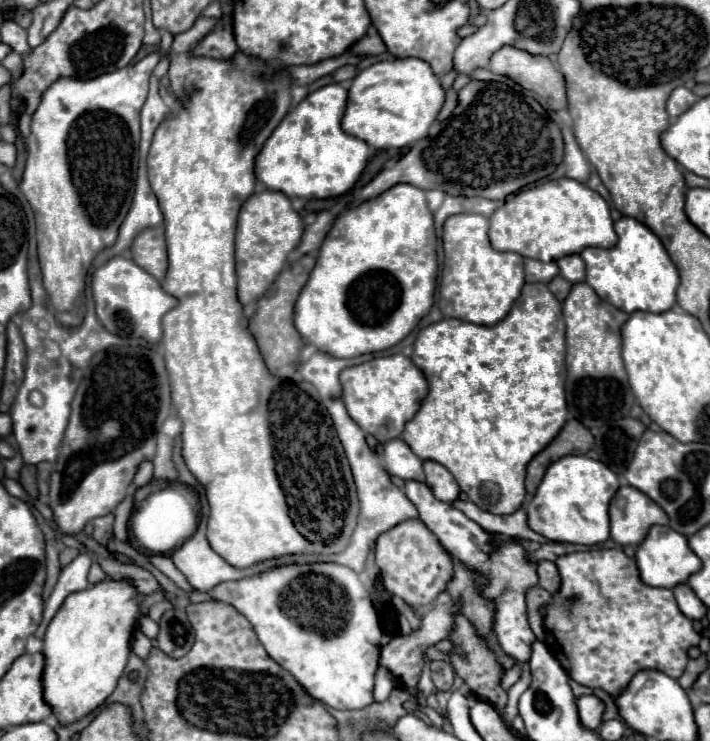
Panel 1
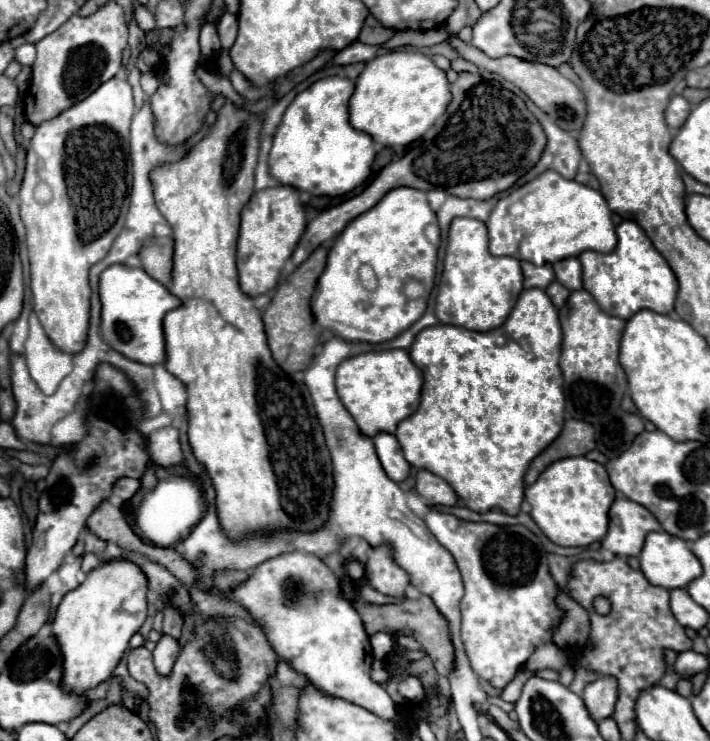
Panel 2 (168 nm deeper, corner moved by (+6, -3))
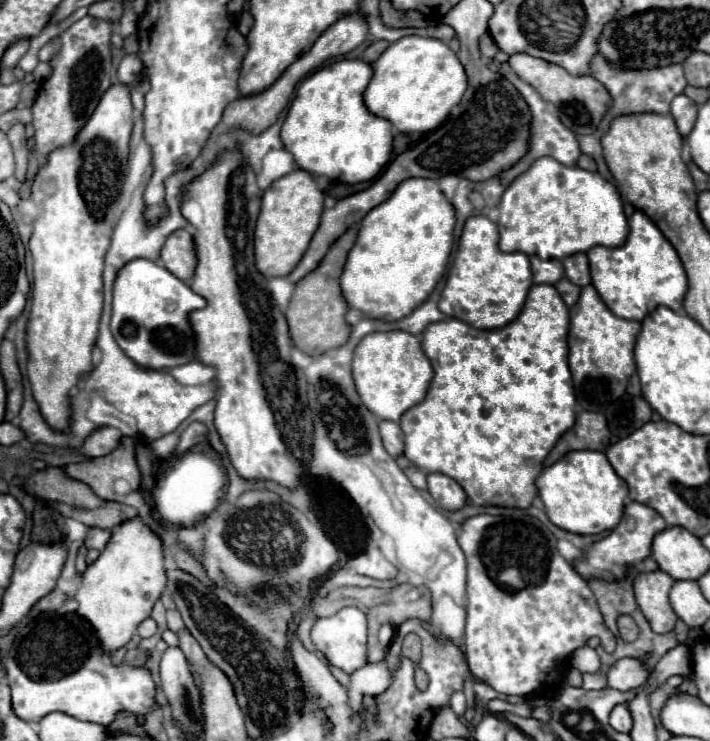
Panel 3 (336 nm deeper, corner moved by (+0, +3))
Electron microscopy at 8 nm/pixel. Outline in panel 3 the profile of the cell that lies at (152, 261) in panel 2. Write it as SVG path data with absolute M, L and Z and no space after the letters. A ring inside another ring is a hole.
M178 229L166 239L160 251L160 261L178 279L182 281L192 279L196 255L194 255L194 243L192 243L190 229Z

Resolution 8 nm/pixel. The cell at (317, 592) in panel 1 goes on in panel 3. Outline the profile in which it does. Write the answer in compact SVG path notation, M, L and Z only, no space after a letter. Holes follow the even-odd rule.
M342 607L332 617L318 619L310 629L310 639L316 651L324 653L330 665L346 671L348 675L368 663L366 655L366 615L358 607Z

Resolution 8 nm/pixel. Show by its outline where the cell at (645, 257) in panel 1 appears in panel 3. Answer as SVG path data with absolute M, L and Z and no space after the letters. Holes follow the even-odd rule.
M636 211L628 223L630 235L624 245L614 249L592 247L588 251L592 285L608 309L622 319L642 321L658 305L664 305L672 311L682 311L682 299L688 289L688 281L676 249L642 211Z

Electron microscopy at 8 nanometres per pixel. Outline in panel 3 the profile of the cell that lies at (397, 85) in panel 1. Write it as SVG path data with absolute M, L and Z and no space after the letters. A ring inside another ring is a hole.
M402 37L394 41L374 63L374 75L364 91L364 101L370 113L376 117L388 119L400 133L426 133L436 129L448 115L448 111L458 105L462 99L462 93L466 91L466 73L460 65L458 57L450 51L450 47L440 39L428 39L428 37Z

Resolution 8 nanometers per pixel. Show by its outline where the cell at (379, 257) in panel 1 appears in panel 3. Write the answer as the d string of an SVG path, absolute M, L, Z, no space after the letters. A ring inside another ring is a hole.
M406 179L382 205L374 207L360 225L356 243L348 251L346 265L340 277L342 297L350 309L362 311L366 317L380 321L398 321L410 315L436 287L438 279L444 275L448 257L452 251L452 231L454 231L454 207L444 197L436 181L430 179Z

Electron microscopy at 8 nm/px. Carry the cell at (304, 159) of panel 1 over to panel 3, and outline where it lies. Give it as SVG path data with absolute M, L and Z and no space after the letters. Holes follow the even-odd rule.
M342 59L318 69L300 83L280 133L284 149L292 153L298 169L304 169L316 177L328 177L352 185L374 179L386 167L392 151L392 125L390 121L372 115L364 105L362 93L370 77L372 77L372 65L360 59Z

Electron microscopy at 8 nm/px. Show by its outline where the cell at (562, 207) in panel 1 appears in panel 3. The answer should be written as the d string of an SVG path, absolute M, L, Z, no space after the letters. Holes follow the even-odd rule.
M542 157L514 179L500 201L500 249L538 255L540 259L564 259L588 251L594 245L618 247L628 237L628 221L612 183L598 173L566 167L552 157Z

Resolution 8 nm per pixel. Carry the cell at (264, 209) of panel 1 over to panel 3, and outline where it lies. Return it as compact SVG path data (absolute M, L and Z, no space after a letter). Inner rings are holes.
M296 169L280 177L262 193L260 215L254 233L254 259L256 259L256 269L264 277L284 277L296 267L314 231L318 229L322 203L324 195L316 187L314 177L302 169Z

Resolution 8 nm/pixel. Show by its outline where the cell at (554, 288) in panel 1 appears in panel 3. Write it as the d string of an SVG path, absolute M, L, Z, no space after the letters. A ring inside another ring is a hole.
M562 277L554 287L558 289L558 293L562 295L562 299L564 299L564 303L566 303L568 307L572 307L572 305L576 303L576 299L578 299L578 295L580 295L580 287L574 285L570 279Z

